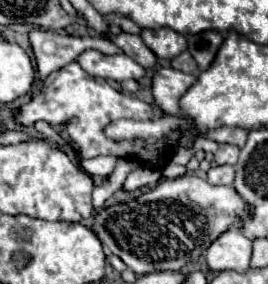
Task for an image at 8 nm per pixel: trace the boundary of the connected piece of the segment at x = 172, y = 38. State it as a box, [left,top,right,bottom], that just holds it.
[141,29,187,59]

